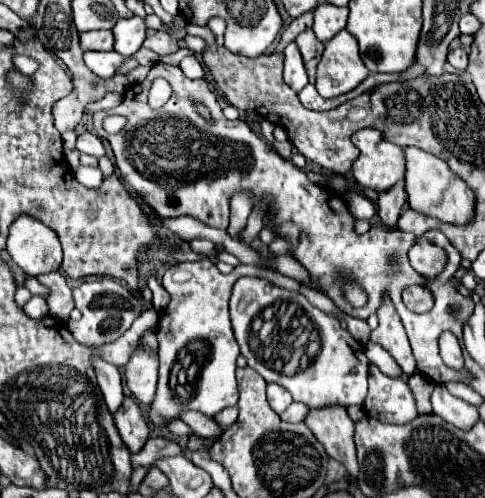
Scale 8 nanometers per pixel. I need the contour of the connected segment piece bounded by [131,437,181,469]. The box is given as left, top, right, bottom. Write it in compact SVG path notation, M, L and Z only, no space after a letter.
M151 437L145 447L141 449L141 453L135 453L131 455L131 465L137 469L137 467L151 467L155 465L157 459L161 457L171 457L171 455L179 455L181 449L175 441L167 441L163 437Z

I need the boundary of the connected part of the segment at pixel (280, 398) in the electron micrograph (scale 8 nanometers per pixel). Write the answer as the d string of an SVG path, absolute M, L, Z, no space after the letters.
M267 383L266 388L267 399L269 399L269 405L275 413L283 413L289 405L291 405L291 397L289 397L289 391L287 389L281 389L281 385L273 385L273 383Z

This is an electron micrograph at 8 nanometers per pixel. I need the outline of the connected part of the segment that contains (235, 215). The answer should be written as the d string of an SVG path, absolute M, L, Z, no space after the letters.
M235 193L231 199L231 223L227 227L229 237L237 239L239 231L247 225L247 217L253 209L253 199L249 193Z

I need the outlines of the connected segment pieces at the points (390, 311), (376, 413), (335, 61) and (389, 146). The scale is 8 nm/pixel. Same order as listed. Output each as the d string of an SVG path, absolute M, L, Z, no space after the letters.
M385 299L377 315L379 315L379 327L371 333L371 341L379 343L383 349L391 353L391 357L401 369L401 377L405 379L411 377L417 369L417 363L413 361L413 353L407 341L407 333L401 325L401 319L397 317L397 311L393 309L389 299Z
M369 365L369 393L363 401L363 409L369 417L395 425L407 423L419 415L407 381L389 377L375 365Z
M339 31L325 43L323 59L317 65L317 91L321 97L331 99L355 89L369 71L359 57L357 39L349 31Z
M361 129L351 137L361 151L353 163L353 177L359 185L377 193L391 189L405 175L405 153L401 147L385 141L377 129Z

